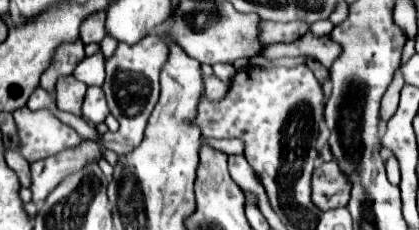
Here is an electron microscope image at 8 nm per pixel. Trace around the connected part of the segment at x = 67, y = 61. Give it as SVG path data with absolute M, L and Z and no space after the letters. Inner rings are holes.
M77 40L77 44L65 44L61 48L57 48L57 54L49 66L49 70L45 70L45 74L41 76L41 88L47 92L55 92L55 84L61 76L69 76L73 74L75 66L85 58L83 54L83 44L81 40Z

